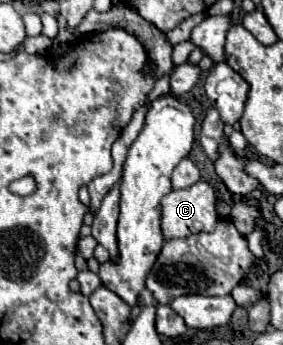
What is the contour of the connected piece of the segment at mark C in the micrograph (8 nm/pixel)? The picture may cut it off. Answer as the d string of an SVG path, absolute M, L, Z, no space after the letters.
M200 180L190 188L184 190L172 190L170 194L166 194L162 198L162 234L166 240L170 238L184 238L188 234L194 232L212 232L218 220L218 214L214 210L214 202L216 202L216 194L214 188Z

